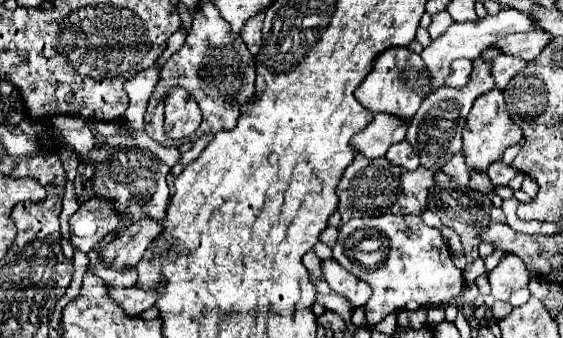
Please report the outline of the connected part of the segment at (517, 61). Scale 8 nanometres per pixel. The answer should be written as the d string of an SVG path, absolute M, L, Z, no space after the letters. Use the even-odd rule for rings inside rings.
M498 56L494 58L492 62L492 76L496 80L496 86L500 90L504 90L508 86L508 82L518 74L518 72L524 72L526 68L526 60L522 60L520 56Z

